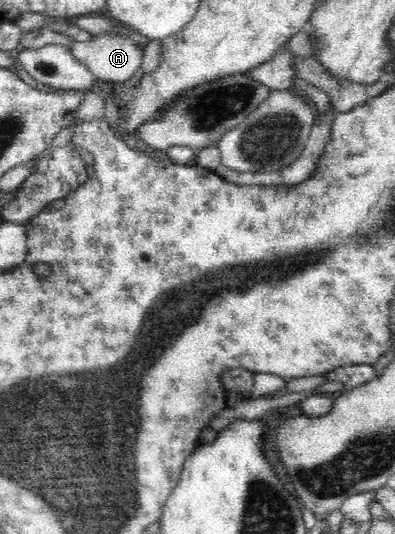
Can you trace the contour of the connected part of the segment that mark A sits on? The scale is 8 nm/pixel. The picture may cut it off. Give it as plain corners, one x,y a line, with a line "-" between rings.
112,29
105,30
101,34
89,34
81,40
75,40
70,49
74,57
89,68
95,76
117,83
129,80
141,68
145,54
145,46

